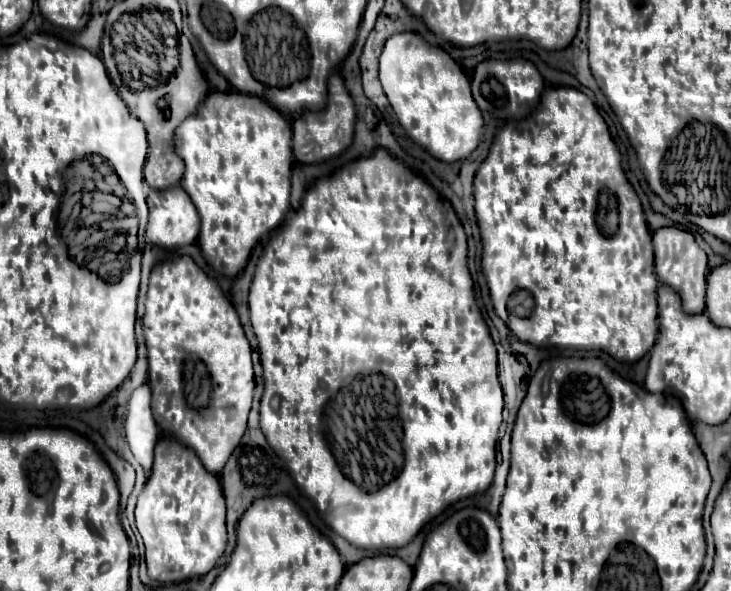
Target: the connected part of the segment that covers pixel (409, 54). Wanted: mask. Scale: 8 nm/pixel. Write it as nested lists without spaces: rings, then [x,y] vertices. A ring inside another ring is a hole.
[[[394,33],[380,57],[380,81],[400,125],[430,155],[452,163],[478,147],[482,113],[472,99],[468,77],[444,49],[430,45],[420,33]]]

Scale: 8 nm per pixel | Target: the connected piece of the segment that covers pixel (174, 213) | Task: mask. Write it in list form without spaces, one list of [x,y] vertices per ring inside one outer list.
[[[168,187],[162,191],[150,189],[148,209],[150,209],[150,219],[144,235],[146,243],[172,249],[172,247],[182,247],[196,241],[200,231],[200,217],[196,215],[196,207],[192,207],[192,201],[188,199],[188,193],[182,187]]]

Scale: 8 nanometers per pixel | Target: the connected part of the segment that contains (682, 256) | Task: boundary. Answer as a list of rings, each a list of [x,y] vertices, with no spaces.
[[[660,227],[654,231],[654,257],[656,257],[656,275],[660,283],[668,283],[684,303],[684,311],[702,313],[706,303],[706,275],[708,275],[708,259],[706,253],[698,247],[692,233],[676,229],[676,227]]]

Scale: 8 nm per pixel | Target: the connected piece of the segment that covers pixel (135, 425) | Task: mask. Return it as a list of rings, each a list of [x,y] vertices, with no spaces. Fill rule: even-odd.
[[[142,383],[132,391],[132,397],[128,401],[128,415],[126,415],[126,441],[130,445],[130,451],[134,453],[134,459],[142,465],[146,473],[152,469],[152,457],[154,457],[154,445],[158,439],[158,427],[152,417],[150,409],[150,387],[148,383]]]

